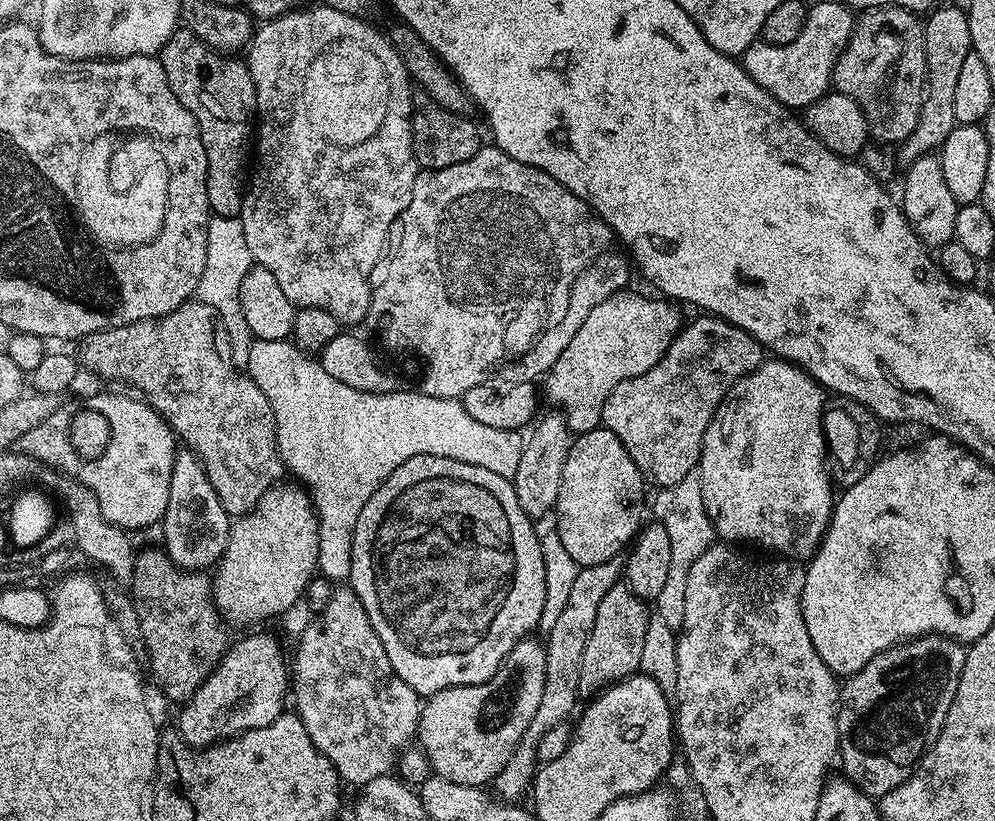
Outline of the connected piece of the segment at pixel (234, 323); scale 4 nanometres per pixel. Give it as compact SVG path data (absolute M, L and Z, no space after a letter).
M209 215L206 230L206 266L196 287L195 299L206 302L206 306L210 306L218 314L218 318L222 318L222 326L226 326L226 334L230 338L230 354L234 358L234 366L241 370L247 369L254 337L250 326L246 326L246 314L242 314L240 287L242 277L253 266L254 261L250 249L246 246L246 234L242 234L240 219L235 216Z

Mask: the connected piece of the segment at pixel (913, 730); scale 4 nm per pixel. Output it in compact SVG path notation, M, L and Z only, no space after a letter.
M929 634L914 640L896 644L890 650L870 658L862 670L843 681L840 689L838 718L838 764L844 767L843 775L871 798L890 794L915 770L932 743L940 737L946 714L954 702L958 682L962 678L964 663L968 657L965 645L949 636Z

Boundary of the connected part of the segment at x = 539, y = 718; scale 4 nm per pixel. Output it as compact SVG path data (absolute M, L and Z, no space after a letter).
M619 559L598 562L598 566L580 568L568 588L568 597L548 632L546 647L546 690L542 690L542 702L538 702L538 711L534 714L534 722L526 728L522 742L510 756L510 762L502 766L494 781L494 792L501 801L520 802L529 795L532 782L536 778L538 759L536 751L542 736L548 730L567 721L571 712L577 711L576 699L582 696L580 690L580 671L582 670L582 650L586 650L586 638L590 638L590 630L594 630L594 617L598 614L598 604L609 593L610 588L621 583L622 564Z

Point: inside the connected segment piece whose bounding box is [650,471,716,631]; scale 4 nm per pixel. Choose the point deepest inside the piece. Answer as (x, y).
(681, 508)

